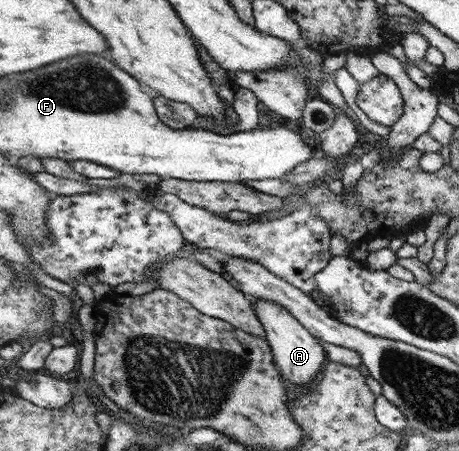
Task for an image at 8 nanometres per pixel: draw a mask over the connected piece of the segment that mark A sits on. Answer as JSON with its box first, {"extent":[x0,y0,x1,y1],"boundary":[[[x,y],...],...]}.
{"extent":[253,298,325,387],"boundary":[[[261,298],[254,299],[253,304],[255,315],[259,317],[267,332],[265,338],[268,339],[269,347],[272,348],[273,361],[279,365],[281,375],[291,383],[295,383],[297,387],[311,383],[315,375],[319,373],[319,369],[323,367],[323,359],[325,359],[325,351],[321,349],[322,345],[317,343],[317,337],[292,312],[281,307],[281,304]]]}

